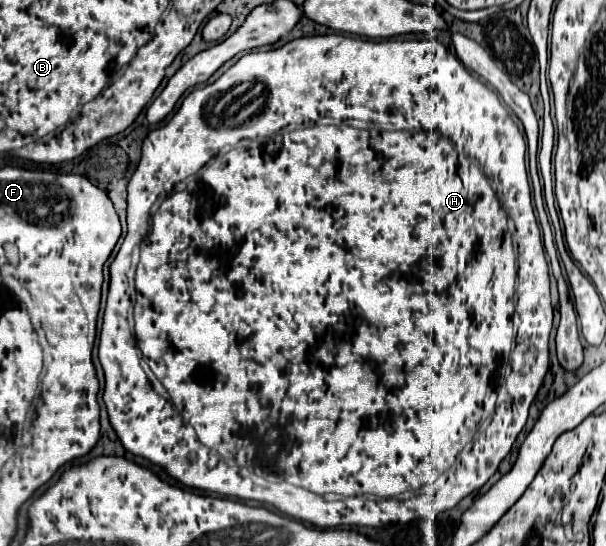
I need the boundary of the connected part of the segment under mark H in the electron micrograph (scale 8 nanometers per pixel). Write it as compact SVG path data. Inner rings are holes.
M323 35L323 37L301 37L301 39L293 39L293 41L289 41L289 43L285 43L285 45L283 45L283 47L277 47L277 49L269 49L269 51L251 51L251 53L247 53L247 55L243 55L243 57L241 57L241 59L239 59L239 61L237 61L237 63L235 63L235 65L231 65L231 67L229 67L229 69L227 69L227 71L225 71L225 73L223 73L223 75L221 75L221 77L219 77L219 79L217 79L217 81L215 81L215 83L211 83L211 85L207 85L207 87L201 87L201 89L193 89L193 91L191 91L191 93L189 93L189 95L187 95L187 97L185 97L185 99L183 99L183 103L181 103L181 107L179 107L179 109L177 109L177 113L175 113L175 115L173 115L173 117L171 117L171 121L169 121L169 123L167 123L167 125L163 125L163 127L161 127L161 129L155 129L155 131L151 131L151 133L149 133L149 135L147 135L147 137L145 137L145 141L143 141L143 151L141 151L141 161L139 161L139 165L137 165L137 169L135 169L135 173L133 173L133 177L131 177L131 181L129 181L129 183L128 183L128 186L127 186L127 235L125 235L125 241L123 241L123 245L121 245L121 249L119 249L119 253L117 253L117 255L115 255L115 259L113 259L113 263L111 263L111 267L109 267L109 271L111 271L111 285L109 285L109 295L107 295L107 305L105 305L105 313L103 313L103 325L101 325L101 335L99 335L99 341L101 341L101 343L99 343L99 359L101 359L101 365L103 365L103 371L105 371L105 393L103 393L103 401L105 401L105 405L107 405L107 411L109 411L109 421L111 421L111 425L113 425L113 429L115 429L115 433L117 433L117 437L119 437L119 439L121 439L121 443L123 443L123 447L125 447L125 449L127 449L127 451L131 451L131 453L133 453L133 455L139 455L139 457L145 457L145 459L149 459L149 461L151 461L151 463L155 463L155 465L161 465L161 467L165 467L165 469L167 469L167 471L169 471L169 475L171 475L171 477L175 477L175 479L177 479L177 481L181 481L181 483L185 483L185 485L187 485L187 487L197 487L197 489L205 489L205 491L211 491L211 493L221 493L221 495L227 495L227 497L239 497L239 499L253 499L253 501L255 501L255 502L258 502L258 503L260 503L260 504L262 504L262 505L265 505L265 506L270 506L270 507L273 507L273 506L274 506L274 508L275 508L275 510L277 510L277 511L281 511L281 513L285 513L285 515L289 515L289 517L295 517L295 519L301 519L301 521L309 521L309 523L313 523L313 525L317 525L317 527L323 527L323 529L327 529L327 527L337 527L337 525L351 525L351 527L383 527L383 525L389 525L389 523L402 523L402 524L404 524L404 523L408 523L408 522L412 522L412 521L418 521L418 520L419 520L419 517L420 517L420 518L421 518L421 519L430 519L430 520L435 520L435 519L436 519L436 518L437 518L437 515L438 515L438 514L439 514L439 513L441 513L441 512L443 512L443 511L446 511L446 510L448 510L448 509L451 509L451 508L453 508L453 507L455 507L455 506L456 506L456 505L457 505L457 504L458 504L458 503L459 503L459 501L461 501L461 499L463 499L463 497L465 497L465 495L469 495L469 493L473 493L473 491L475 491L475 489L479 489L479 487L483 487L483 485L485 485L485 483L487 483L487 479L489 479L489 477L491 477L491 475L493 475L493 473L495 473L495 471L497 471L497 467L499 467L499 463L501 463L501 461L503 461L503 459L505 459L505 455L507 455L507 453L509 453L509 451L511 451L511 447L513 447L513 443L515 443L515 439L517 439L517 435L519 435L519 433L521 433L521 429L523 429L523 425L525 425L525 421L527 421L527 415L529 415L529 405L531 405L531 401L533 401L533 399L535 399L535 395L537 395L537 391L539 391L539 387L541 387L541 383L543 383L543 377L545 377L545 373L547 373L547 372L548 372L548 370L549 370L549 331L551 331L551 325L553 325L553 306L552 306L552 304L551 304L551 295L550 295L550 279L549 279L549 277L550 277L550 272L551 272L551 273L552 273L552 275L553 275L553 271L551 271L551 261L549 261L549 255L547 255L547 251L545 251L545 239L543 239L543 233L541 233L541 231L539 231L539 227L540 227L540 230L541 230L541 223L540 223L540 221L539 221L539 211L537 211L537 213L538 213L538 225L537 225L537 221L535 221L535 213L534 213L534 207L533 207L533 203L532 203L532 198L531 198L531 186L530 186L530 183L529 183L529 179L527 179L527 169L526 169L526 164L525 164L525 151L527 151L527 143L525 143L525 138L524 138L524 136L523 136L523 134L522 134L522 133L519 133L519 129L517 129L517 125L515 125L515 123L513 123L513 119L511 119L511 117L509 117L509 113L507 113L507 109L505 109L505 105L503 105L503 103L501 103L501 99L499 99L499 95L497 95L497 93L495 93L495 91L491 91L491 89L489 89L489 87L485 87L485 85L483 85L483 83L481 83L481 81L479 81L479 79L477 79L477 77L473 77L473 75L471 75L471 73L469 73L469 71L467 71L467 69L465 69L465 67L463 67L463 65L461 65L461 61L459 61L459 59L457 59L457 57L455 57L455 55L453 55L453 53L451 53L451 51L449 51L449 49L447 49L447 47L445 47L445 45L443 45L443 43L439 43L439 41L435 41L435 39L421 39L421 40L402 40L402 39L395 39L395 38L394 38L394 39L384 39L384 40L373 40L373 39L353 39L353 37L343 37L343 35ZM348 119L353 119L353 127L351 127L351 125L343 125L343 123L345 123L345 121L346 121L346 120L348 120ZM385 123L387 123L387 125L389 125L389 131L381 131L381 129L379 129L379 127L373 127L373 125L385 125ZM227 141L229 141L229 143L231 143L231 147L233 147L233 149L229 149L229 151L227 151L227 153L223 153L223 155L219 155L219 149L223 149L223 147L225 147L225 145L227 145ZM211 159L213 159L213 163L211 163L211 165L207 165L207 167L205 167L205 171L203 171L203 173L201 173L201 175L197 175L197 173L199 173L199 169L201 169L201 167L203 167L203 165L205 165L205 163L209 163L209 161L211 161ZM191 175L195 175L195 179L193 179L193 181L189 181L189 183L187 183L187 187L185 187L185 189L183 189L183 191L177 191L177 185L179 185L179 183L183 183L183 181L185 181L185 179L187 179L187 177L191 177ZM479 189L485 189L485 190L484 190L484 191L486 191L486 190L487 190L487 189L493 189L493 190L492 190L492 191L491 191L491 193L489 193L489 196L482 196L482 195L481 195L481 196L480 196L480 197L489 197L489 203L491 203L491 211L493 211L493 213L495 213L495 215L493 215L493 213L489 213L489 217L487 217L487 215L485 215L485 227L487 227L487 229L485 229L485 231L483 231L483 225L479 225L479 217L475 217L475 197L479 197ZM159 197L163 197L163 199L165 199L165 201L163 201L163 205L161 205L161 206L160 206L160 208L159 208L159 210L158 210L158 211L157 211L157 212L156 212L156 213L155 213L155 214L154 214L154 215L153 215L153 218L152 218L152 220L151 220L151 221L149 221L149 217L151 217L151 207L153 207L153 203L155 203L155 201L157 201L157 199L159 199ZM509 217L511 217L511 218L510 218L510 219L513 219L513 222L514 222L514 223L515 223L515 229L516 229L516 231L515 231L515 230L514 230L514 235L513 235L513 234L512 234L512 233L511 233L511 232L510 232L510 231L509 231L509 229L507 229L507 219L509 219ZM139 243L141 243L141 245L140 245L140 260L139 260L139 263L138 263L138 265L137 265L137 275L135 275L135 271L133 271L133 267L131 267L131 265L132 265L132 262L131 262L131 261L132 261L132 259L131 259L131 256L132 256L132 253L133 253L133 249L135 249L135 247L137 247L137 245L139 245ZM141 353L143 353L143 359L145 359L145 361L147 361L147 363L149 363L149 367L151 367L151 371L153 371L153 373L155 373L155 375L157 375L157 379L159 379L159 381L161 381L161 383L163 383L163 387L165 387L165 389L167 389L167 393L169 393L169 399L165 399L165 397L161 397L161 395L159 395L159 393L157 393L157 391L155 391L155 389L153 389L153 385L151 385L151 383L149 383L149 379L147 379L147 376L146 376L146 374L145 374L145 371L143 371L143 369L141 369ZM263 475L270 475L270 480L267 480L267 479L263 479ZM365 493L373 493L373 495L377 495L377 497L351 497L351 495L365 495Z

